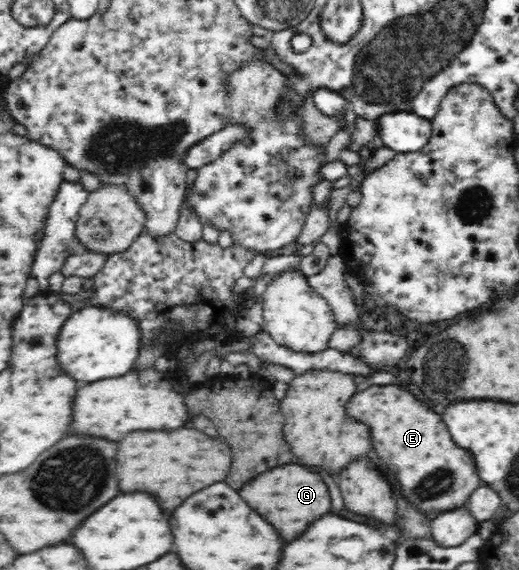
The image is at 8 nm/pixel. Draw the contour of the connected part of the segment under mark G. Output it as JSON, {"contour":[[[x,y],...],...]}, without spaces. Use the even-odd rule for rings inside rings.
{"contour":[[[285,464],[279,468],[273,468],[261,476],[257,476],[253,482],[245,484],[239,494],[243,500],[259,512],[269,524],[277,528],[281,538],[295,538],[311,518],[319,518],[319,514],[327,514],[331,500],[329,500],[329,490],[323,478],[315,474],[313,470],[307,470],[307,466],[297,466],[297,464]]]}

